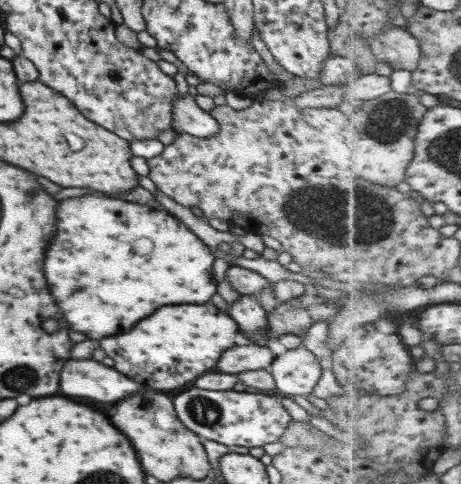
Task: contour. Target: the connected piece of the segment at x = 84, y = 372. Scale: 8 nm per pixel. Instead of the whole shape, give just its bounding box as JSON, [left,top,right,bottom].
[59,360,141,402]

